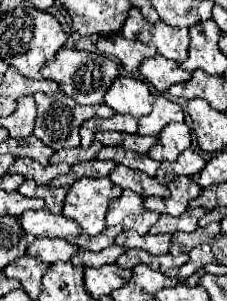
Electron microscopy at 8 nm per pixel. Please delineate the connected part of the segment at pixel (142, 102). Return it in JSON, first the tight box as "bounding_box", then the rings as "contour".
{"bounding_box":[105,77,153,117],"contour":[[[117,77],[105,93],[105,103],[117,113],[131,113],[143,117],[151,113],[153,95],[145,81],[133,77]]]}

